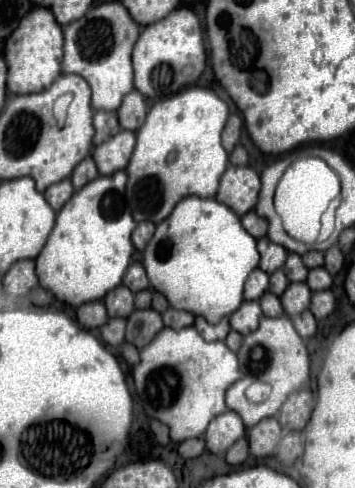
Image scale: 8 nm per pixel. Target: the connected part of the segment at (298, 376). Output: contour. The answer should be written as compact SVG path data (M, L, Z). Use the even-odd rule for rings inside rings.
M263 316L263 318L259 320L259 328L243 338L243 344L241 344L241 350L237 352L237 358L239 358L239 368L241 368L241 372L243 372L243 378L237 380L237 382L227 390L227 408L233 410L233 412L237 412L247 428L253 428L253 426L255 426L259 420L263 420L263 418L275 416L275 414L279 412L281 404L287 400L287 396L293 394L293 392L297 392L297 390L309 380L309 352L307 352L307 348L305 348L305 344L303 344L301 336L299 336L297 330L293 328L293 322L291 322L289 316L279 316L279 318L267 318L267 316ZM257 378L261 378L261 382L265 382L265 384L271 386L269 398L267 398L265 402L259 402L259 404L249 402L247 396L245 396L245 390L247 390Z

